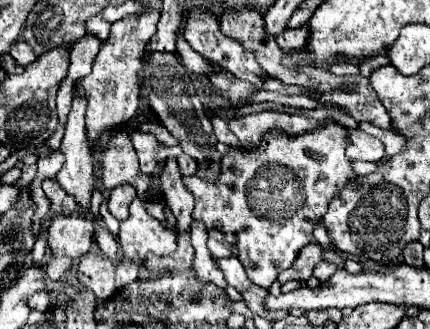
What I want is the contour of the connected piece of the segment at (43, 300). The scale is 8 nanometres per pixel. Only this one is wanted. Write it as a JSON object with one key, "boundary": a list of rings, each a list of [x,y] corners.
{"boundary":[[[40,292],[40,294],[34,294],[30,300],[28,300],[28,306],[34,308],[34,310],[46,310],[50,304],[50,294],[48,292]]]}

